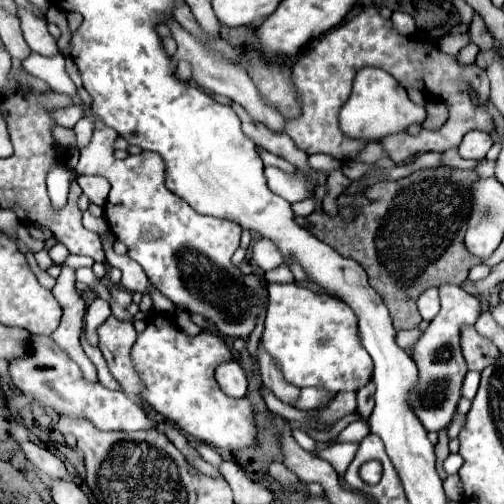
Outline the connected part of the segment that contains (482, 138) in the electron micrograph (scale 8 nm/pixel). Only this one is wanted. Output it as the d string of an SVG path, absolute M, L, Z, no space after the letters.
M470 131L468 135L464 135L458 153L462 159L484 159L486 153L490 151L494 139L484 133L484 131Z

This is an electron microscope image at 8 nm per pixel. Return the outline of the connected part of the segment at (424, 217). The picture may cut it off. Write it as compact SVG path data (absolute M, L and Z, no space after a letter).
M450 167L420 169L398 181L374 183L368 189L354 195L342 193L336 199L338 209L354 207L354 221L344 221L340 213L328 215L326 211L314 211L306 217L306 229L316 239L330 245L342 257L350 257L364 267L372 289L382 297L384 305L388 307L396 331L414 329L422 321L416 309L416 299L420 293L424 293L428 287L440 287L444 283L462 283L468 275L468 269L476 263L482 263L482 259L472 255L464 245L464 233L468 229L468 217L472 211L472 183L478 179L480 177L476 171L462 171Z

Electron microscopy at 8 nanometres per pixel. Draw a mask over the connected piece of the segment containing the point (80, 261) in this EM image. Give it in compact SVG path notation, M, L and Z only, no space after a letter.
M70 255L68 259L64 259L62 263L60 263L60 267L64 267L64 265L68 265L70 269L80 269L80 267L92 267L92 263L94 263L94 259L90 259L90 257L82 257L82 255Z

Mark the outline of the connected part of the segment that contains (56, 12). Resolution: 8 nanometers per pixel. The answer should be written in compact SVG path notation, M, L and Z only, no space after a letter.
M51 7L48 9L46 14L46 20L49 23L54 23L61 30L61 37L69 38L71 37L71 32L68 27L67 13L61 11L61 9Z

